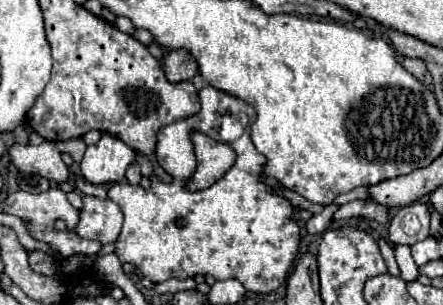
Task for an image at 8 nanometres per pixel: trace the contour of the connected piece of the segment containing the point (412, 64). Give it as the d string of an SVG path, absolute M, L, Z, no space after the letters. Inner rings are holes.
M403 57L403 61L401 61L401 65L411 73L411 75L415 75L419 81L423 79L423 75L425 75L425 71L427 71L427 67L425 67L425 63L421 61L421 59L411 59L411 57Z

